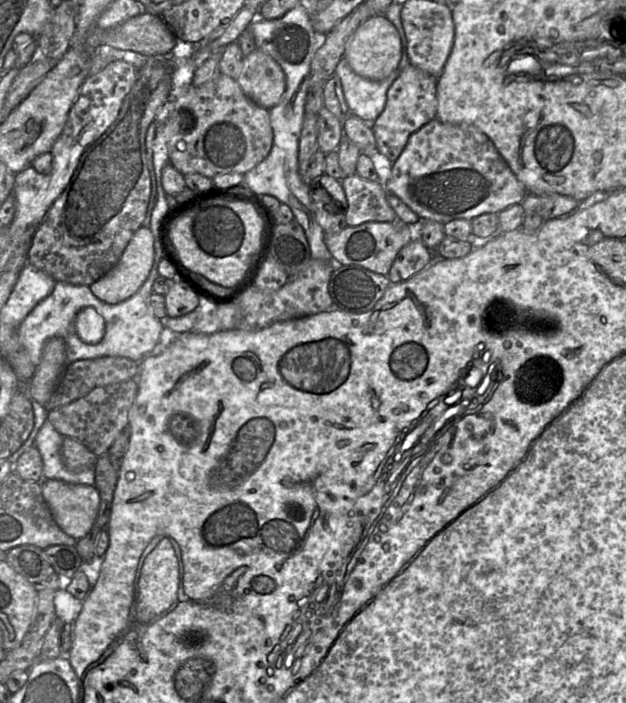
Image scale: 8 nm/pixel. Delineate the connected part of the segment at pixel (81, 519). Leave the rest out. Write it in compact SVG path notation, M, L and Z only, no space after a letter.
M57 479L43 480L41 485L43 498L62 531L77 541L86 536L99 511L97 488Z

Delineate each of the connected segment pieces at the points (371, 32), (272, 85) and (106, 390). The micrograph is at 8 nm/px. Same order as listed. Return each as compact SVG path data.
M384 14L373 15L362 22L349 37L343 57L359 76L372 81L382 81L398 68L401 61L402 48L399 33Z
M258 48L243 58L236 81L246 96L265 109L279 104L286 89L286 77L281 66Z
M136 378L97 387L69 404L48 411L47 420L63 437L74 438L98 457L108 452L119 433L128 427L128 412L137 392Z

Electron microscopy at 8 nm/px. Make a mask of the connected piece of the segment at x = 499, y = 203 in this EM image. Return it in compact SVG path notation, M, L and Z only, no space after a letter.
M438 118L430 121L413 133L408 139L407 145L399 158L393 163L392 175L387 183L386 190L389 194L394 194L400 198L412 211L421 219L439 222L443 225L456 219L466 219L472 221L485 213L499 213L514 204L520 204L527 195L524 185L516 178L503 156L499 153L491 139L480 129L472 124L450 124L443 123Z

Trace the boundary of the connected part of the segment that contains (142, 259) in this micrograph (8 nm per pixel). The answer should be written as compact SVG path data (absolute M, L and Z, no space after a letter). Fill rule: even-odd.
M141 226L133 235L118 263L89 288L101 301L120 303L133 296L145 282L154 262L154 236Z

